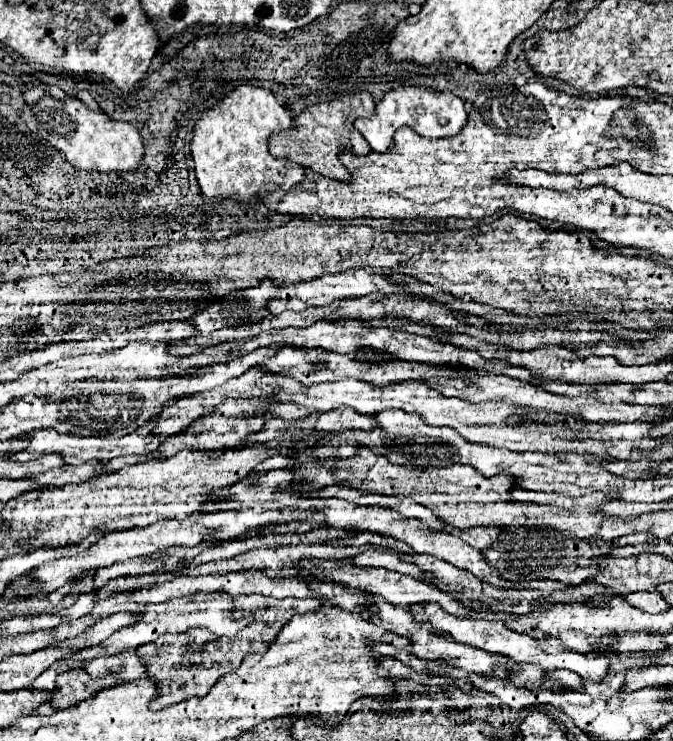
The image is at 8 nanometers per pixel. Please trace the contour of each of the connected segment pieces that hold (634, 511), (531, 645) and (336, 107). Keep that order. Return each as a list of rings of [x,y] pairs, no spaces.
[[[615,500],[604,504],[602,511],[607,516],[616,516],[622,519],[627,519],[629,517],[638,517],[644,513],[652,512],[653,506],[649,503],[635,503]]]
[[[426,603],[424,607],[420,605],[412,605],[412,613],[416,617],[416,621],[428,621],[432,623],[432,631],[434,633],[446,633],[452,635],[456,641],[472,645],[472,647],[480,647],[484,651],[490,653],[500,653],[500,655],[508,655],[510,659],[514,659],[516,663],[536,663],[540,665],[544,671],[554,671],[554,669],[570,669],[574,673],[578,673],[582,679],[592,679],[592,681],[602,681],[608,675],[608,667],[610,667],[610,657],[596,657],[596,655],[580,655],[576,651],[566,649],[560,641],[548,639],[548,641],[538,641],[526,633],[518,633],[508,629],[504,623],[474,623],[472,619],[464,619],[464,617],[456,617],[456,615],[448,615],[442,607],[438,607],[436,603]]]
[[[360,91],[343,98],[330,101],[330,103],[318,103],[294,117],[292,121],[292,131],[276,135],[268,147],[274,157],[278,159],[288,159],[292,163],[304,165],[312,169],[318,175],[336,179],[336,181],[348,181],[350,173],[348,169],[340,163],[340,153],[344,149],[350,149],[356,155],[368,155],[372,149],[368,147],[366,139],[356,131],[354,121],[358,117],[372,117],[376,107],[374,99],[367,91]]]

